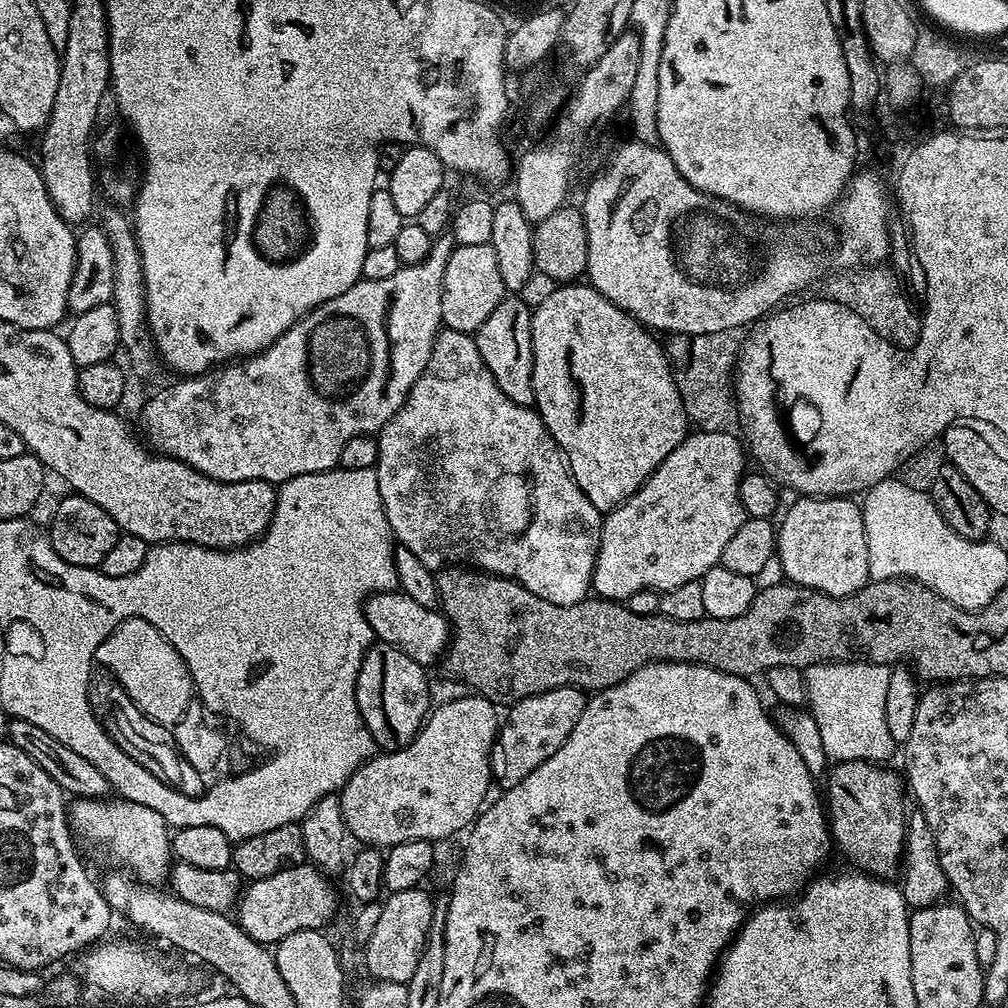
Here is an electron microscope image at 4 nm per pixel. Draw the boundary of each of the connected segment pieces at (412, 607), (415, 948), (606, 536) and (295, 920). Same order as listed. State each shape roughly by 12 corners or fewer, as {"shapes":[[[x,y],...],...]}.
{"shapes":[[[399,590],[364,616],[379,643],[425,666],[450,643],[448,617]],[[417,886],[383,901],[362,948],[373,981],[404,986],[434,907]],[[693,431],[600,525],[591,591],[700,581],[746,518],[739,435]],[[313,863],[251,881],[234,909],[243,932],[274,946],[327,929],[331,879]]]}

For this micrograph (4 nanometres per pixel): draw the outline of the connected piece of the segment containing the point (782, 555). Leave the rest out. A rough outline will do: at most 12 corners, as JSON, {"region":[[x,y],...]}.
{"region":[[800,496],[779,517],[783,579],[828,596],[870,580],[861,505]]}

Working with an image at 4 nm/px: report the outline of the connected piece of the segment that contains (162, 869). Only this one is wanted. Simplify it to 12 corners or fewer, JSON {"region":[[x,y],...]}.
{"region":[[76,798],[68,823],[140,883],[174,863],[158,810],[123,798]]}

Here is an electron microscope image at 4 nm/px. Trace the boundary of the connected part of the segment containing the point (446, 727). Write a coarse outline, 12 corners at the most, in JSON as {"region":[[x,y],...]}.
{"region":[[498,708],[429,711],[338,797],[381,850],[463,833],[494,784]]}

